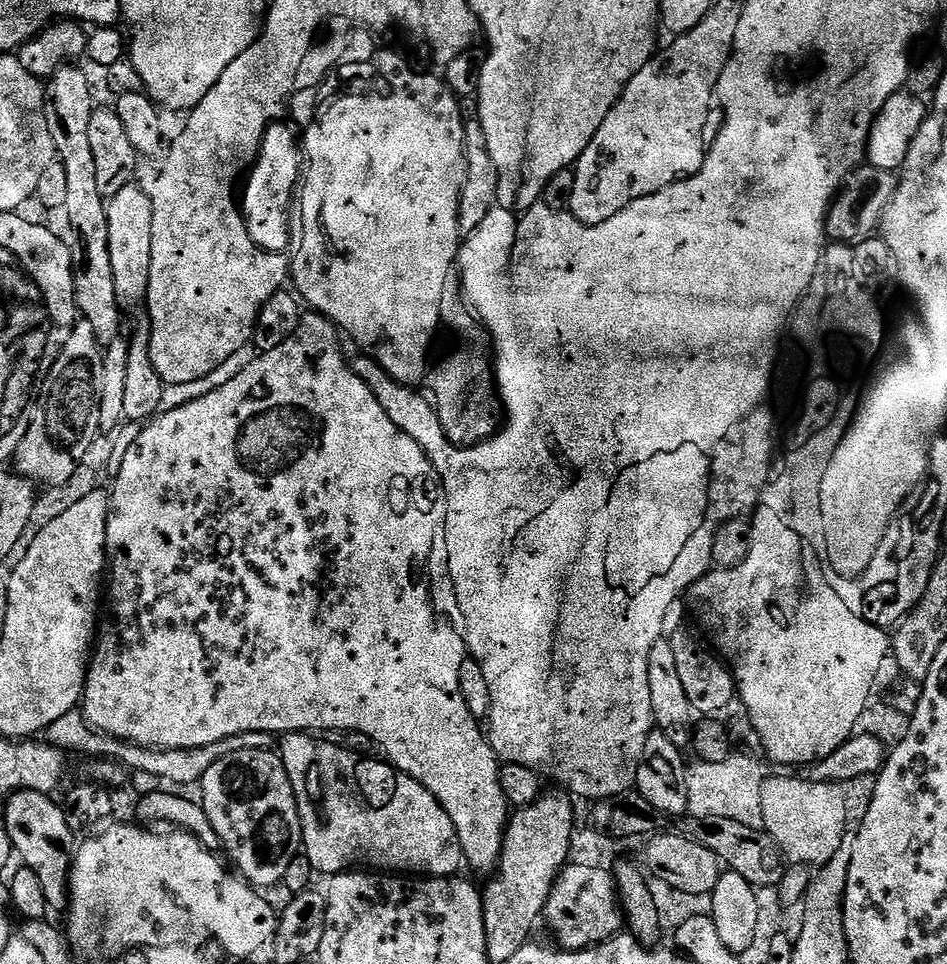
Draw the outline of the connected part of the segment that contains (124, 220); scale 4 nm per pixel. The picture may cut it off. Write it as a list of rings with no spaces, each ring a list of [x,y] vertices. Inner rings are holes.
[[[129,183],[111,196],[107,201],[108,225],[110,226],[110,266],[114,266],[114,294],[118,294],[118,302],[125,313],[136,312],[148,303],[148,287],[150,286],[150,254],[152,253],[152,197],[147,191],[135,188]]]

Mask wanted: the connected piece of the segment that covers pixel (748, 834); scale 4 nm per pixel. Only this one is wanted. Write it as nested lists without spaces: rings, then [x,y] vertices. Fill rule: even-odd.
[[[704,816],[696,823],[693,837],[707,849],[714,851],[721,863],[732,872],[740,874],[753,888],[777,887],[786,871],[786,860],[780,847],[774,842],[771,835],[763,829],[757,830],[742,823],[741,819],[729,816]]]

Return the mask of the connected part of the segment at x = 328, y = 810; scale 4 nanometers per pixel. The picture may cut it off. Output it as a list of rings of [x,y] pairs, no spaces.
[[[290,732],[281,740],[284,741],[281,742],[280,748],[278,744],[278,755],[281,762],[286,766],[286,774],[290,778],[298,802],[302,834],[304,835],[302,852],[303,855],[308,856],[317,873],[325,872],[325,877],[331,878],[340,875],[341,872],[355,869],[357,866],[367,866],[372,870],[387,870],[392,874],[415,874],[420,878],[431,878],[434,876],[454,876],[461,871],[460,867],[462,869],[465,867],[466,861],[462,842],[458,838],[458,830],[454,830],[454,822],[450,822],[450,814],[446,814],[446,810],[442,810],[438,798],[434,798],[434,794],[430,794],[430,790],[426,790],[426,786],[422,786],[405,772],[396,771],[387,759],[365,758],[363,755],[357,755],[348,747],[331,744],[328,741],[331,739],[321,738],[319,735],[307,732]]]

